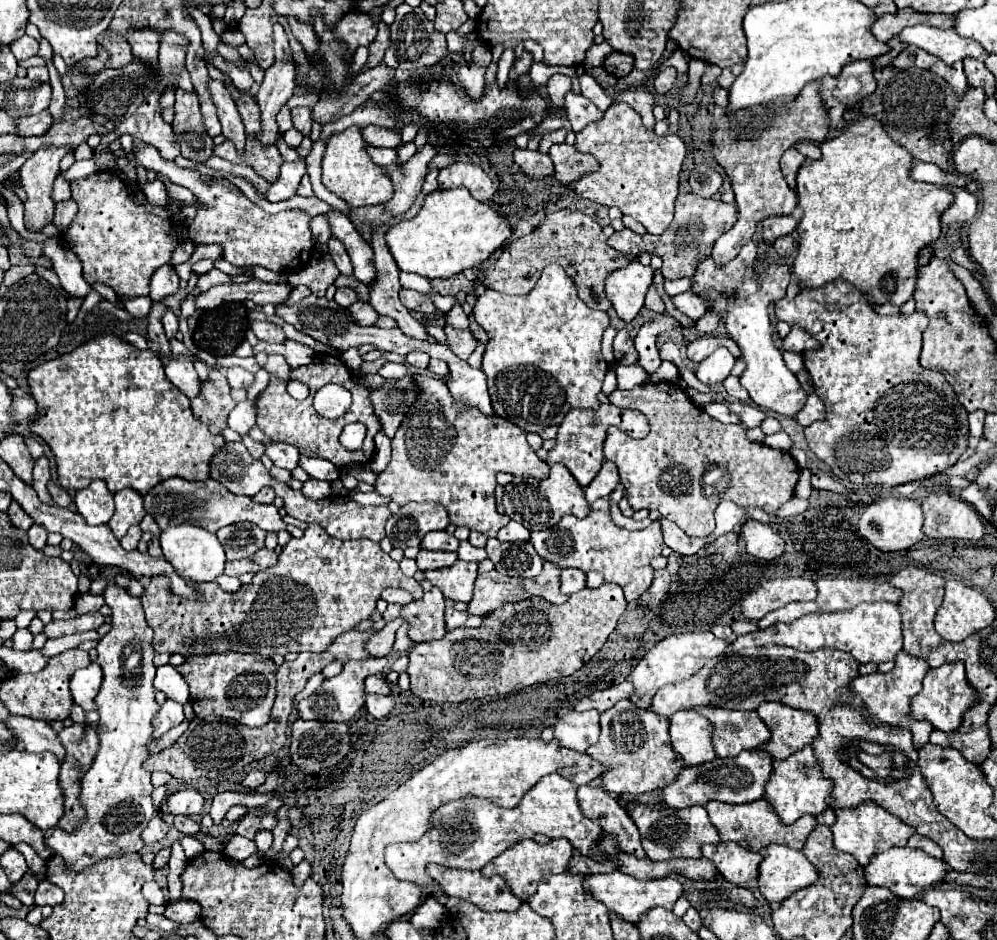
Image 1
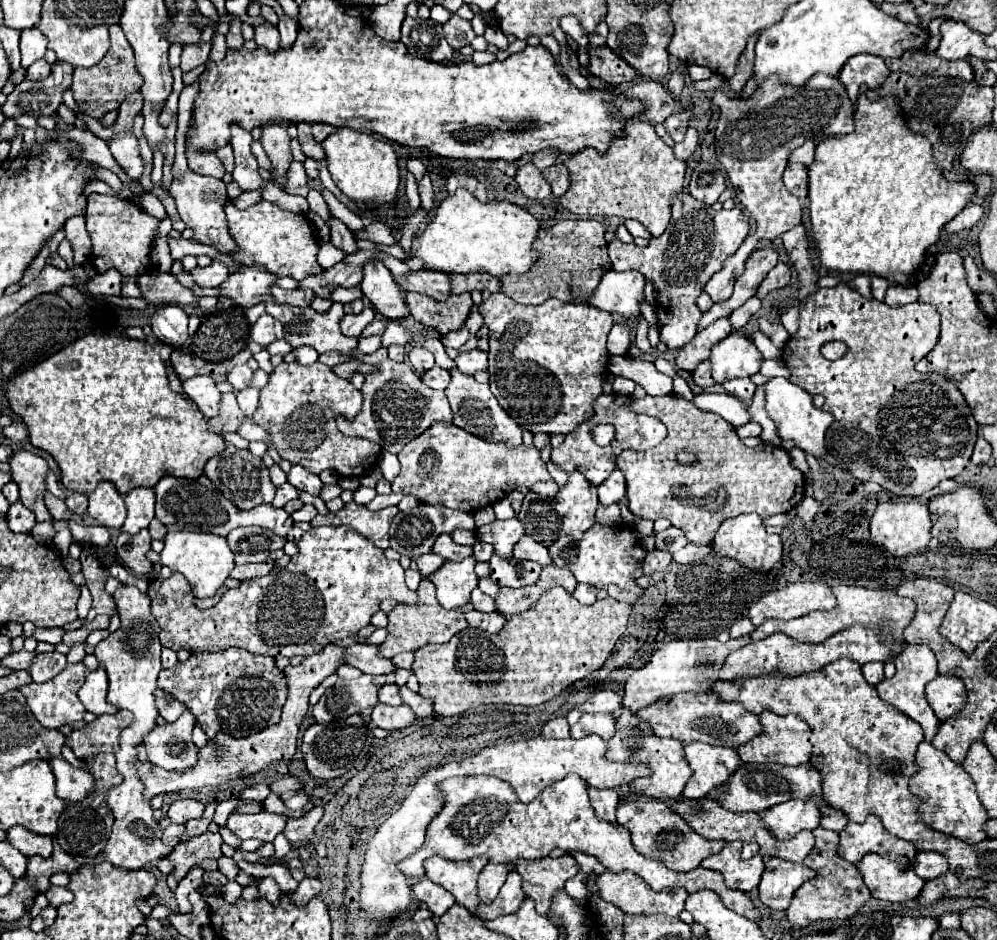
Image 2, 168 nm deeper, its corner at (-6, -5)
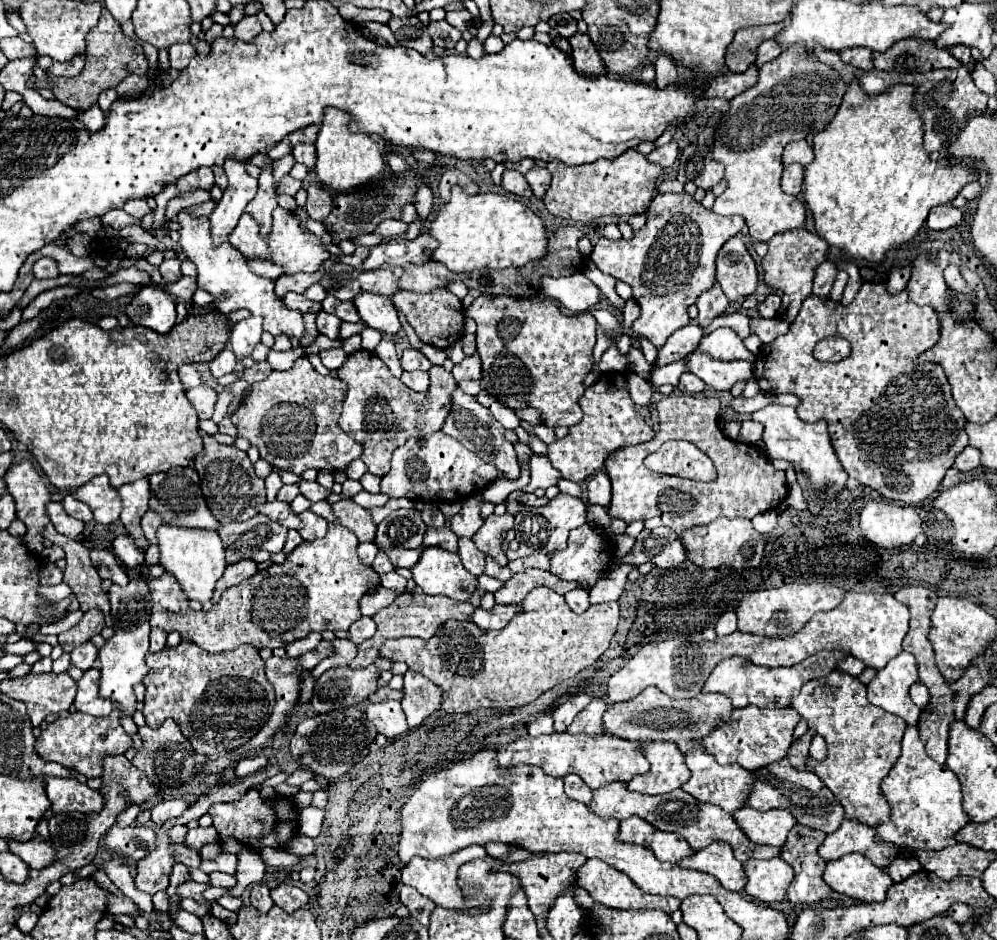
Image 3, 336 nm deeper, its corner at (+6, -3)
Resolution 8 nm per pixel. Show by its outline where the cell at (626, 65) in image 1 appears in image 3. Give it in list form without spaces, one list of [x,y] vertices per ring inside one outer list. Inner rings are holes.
[[[573,34],[569,38],[569,44],[571,44],[571,56],[573,56],[573,62],[575,62],[575,68],[585,74],[585,76],[597,76],[597,74],[603,74],[605,72],[605,66],[591,42],[591,38],[587,34]]]

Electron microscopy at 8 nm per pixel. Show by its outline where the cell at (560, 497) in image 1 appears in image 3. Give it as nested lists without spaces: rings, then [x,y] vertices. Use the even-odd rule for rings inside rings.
[[[559,494],[553,500],[549,500],[547,506],[541,508],[527,508],[523,506],[517,514],[515,514],[515,538],[519,542],[519,550],[511,552],[507,550],[507,558],[515,560],[515,558],[525,558],[529,554],[535,552],[543,552],[543,554],[553,554],[557,550],[565,550],[567,548],[567,536],[573,528],[579,528],[585,524],[585,516],[587,516],[587,508],[585,504],[569,494]]]

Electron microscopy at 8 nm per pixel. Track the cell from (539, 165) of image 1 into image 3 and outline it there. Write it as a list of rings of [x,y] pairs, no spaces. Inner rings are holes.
[[[505,170],[505,172],[503,172],[503,184],[501,184],[501,186],[503,186],[507,192],[517,194],[517,196],[521,196],[521,198],[531,198],[531,196],[533,196],[533,192],[531,192],[529,184],[525,182],[523,174],[517,172],[517,170]]]

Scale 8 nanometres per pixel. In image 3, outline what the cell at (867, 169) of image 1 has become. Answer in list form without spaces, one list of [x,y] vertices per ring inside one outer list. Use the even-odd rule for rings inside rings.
[[[853,80],[843,96],[843,102],[839,106],[839,112],[835,114],[835,118],[813,138],[813,152],[815,152],[815,160],[805,168],[805,202],[811,208],[813,216],[815,216],[815,228],[817,234],[821,238],[825,238],[829,242],[829,246],[837,246],[841,248],[845,254],[853,256],[853,258],[865,258],[871,262],[881,262],[885,258],[885,252],[893,246],[893,244],[903,244],[907,240],[911,240],[919,228],[923,226],[923,222],[927,220],[927,214],[931,212],[933,206],[941,206],[951,202],[951,198],[955,198],[959,194],[959,190],[967,184],[977,180],[977,172],[975,168],[967,166],[967,164],[955,164],[955,166],[943,166],[937,164],[935,160],[931,160],[931,156],[925,152],[923,148],[923,120],[917,114],[917,110],[913,108],[913,94],[915,94],[915,86],[907,86],[907,84],[895,84],[889,86],[885,92],[877,94],[877,96],[869,96],[861,90],[859,82]]]

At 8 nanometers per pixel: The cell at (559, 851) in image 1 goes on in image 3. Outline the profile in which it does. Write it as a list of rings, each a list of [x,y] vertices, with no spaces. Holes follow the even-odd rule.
[[[559,852],[559,854],[533,854],[531,858],[523,860],[523,862],[513,862],[507,864],[507,872],[515,874],[521,880],[523,890],[527,892],[527,900],[529,900],[529,910],[535,916],[543,916],[551,910],[553,902],[557,896],[561,896],[567,888],[571,888],[577,880],[577,872],[579,868],[587,862],[587,858],[583,854],[569,854],[569,852]]]

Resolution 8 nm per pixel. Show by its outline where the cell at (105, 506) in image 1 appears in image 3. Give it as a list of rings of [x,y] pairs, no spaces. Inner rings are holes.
[[[97,476],[95,480],[89,480],[81,488],[77,488],[75,498],[85,502],[99,524],[113,524],[119,520],[121,514],[121,498],[115,488],[109,484],[109,476]]]

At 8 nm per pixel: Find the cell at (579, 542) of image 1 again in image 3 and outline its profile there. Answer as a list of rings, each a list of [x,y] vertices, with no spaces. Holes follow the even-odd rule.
[[[583,524],[571,530],[567,550],[551,554],[551,574],[593,586],[611,568],[613,556],[613,544]]]

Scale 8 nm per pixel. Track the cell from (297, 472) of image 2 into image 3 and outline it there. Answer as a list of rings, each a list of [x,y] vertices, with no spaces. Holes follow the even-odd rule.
[[[301,480],[301,482],[299,482],[299,488],[301,488],[301,494],[307,496],[311,502],[327,500],[327,496],[331,494],[331,490],[323,488],[321,484],[317,484],[317,482],[307,482],[307,480]]]

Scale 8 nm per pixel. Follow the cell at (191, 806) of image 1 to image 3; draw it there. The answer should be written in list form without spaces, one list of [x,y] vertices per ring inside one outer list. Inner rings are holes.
[[[165,800],[165,802],[161,802],[161,804],[157,804],[157,806],[153,806],[153,810],[151,810],[151,820],[155,822],[155,824],[163,824],[163,822],[167,822],[169,818],[175,818],[175,816],[179,816],[179,814],[183,814],[183,810],[187,810],[187,802],[183,802],[183,800]]]

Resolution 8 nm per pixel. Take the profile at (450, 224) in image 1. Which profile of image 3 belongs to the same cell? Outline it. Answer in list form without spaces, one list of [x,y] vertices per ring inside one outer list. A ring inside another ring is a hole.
[[[459,186],[453,188],[451,200],[443,204],[431,222],[431,236],[439,242],[439,248],[431,252],[431,260],[445,264],[453,272],[525,266],[547,254],[547,230],[529,206],[507,194],[469,196]]]

